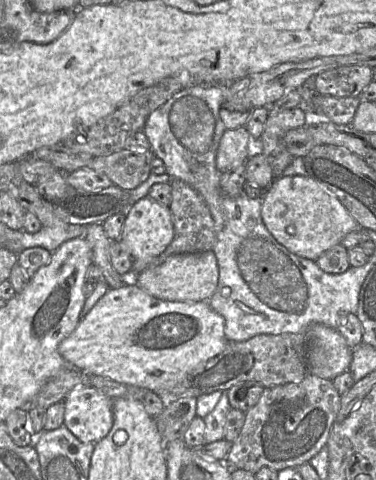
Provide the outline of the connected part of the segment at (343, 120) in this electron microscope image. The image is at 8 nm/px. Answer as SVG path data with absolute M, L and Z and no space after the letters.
M314 94L309 107L311 110L322 113L336 125L349 125L360 102L360 97L336 98Z

